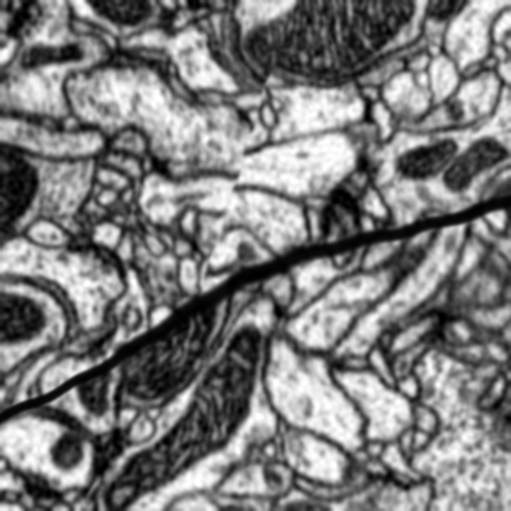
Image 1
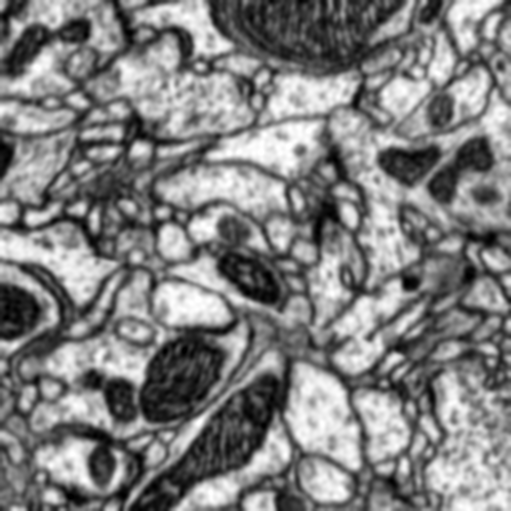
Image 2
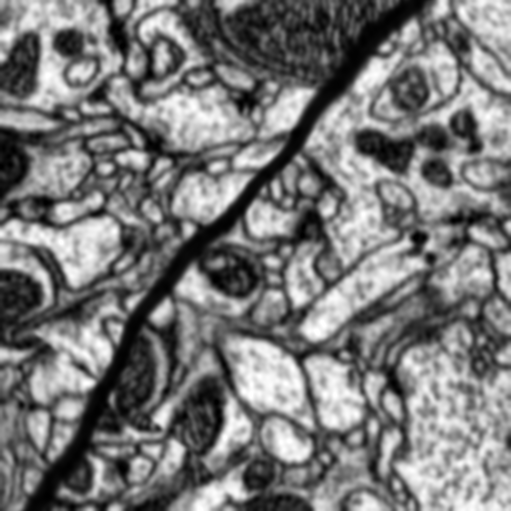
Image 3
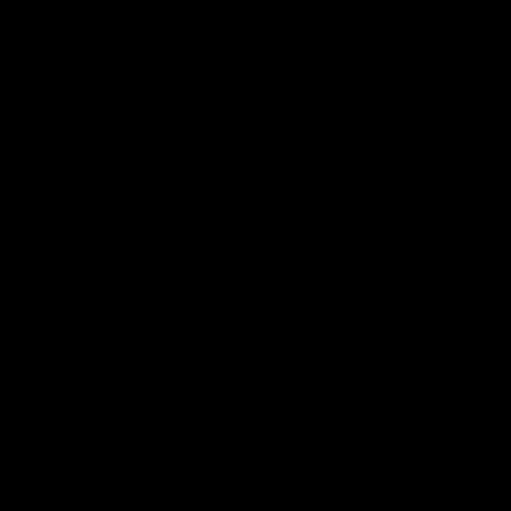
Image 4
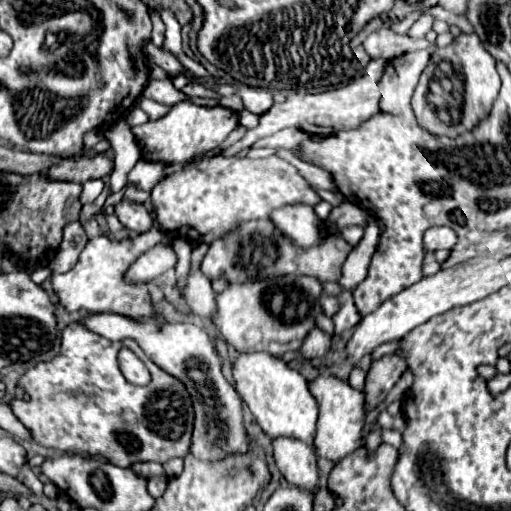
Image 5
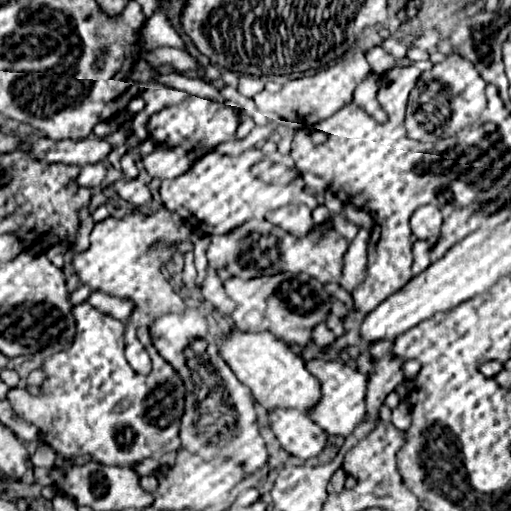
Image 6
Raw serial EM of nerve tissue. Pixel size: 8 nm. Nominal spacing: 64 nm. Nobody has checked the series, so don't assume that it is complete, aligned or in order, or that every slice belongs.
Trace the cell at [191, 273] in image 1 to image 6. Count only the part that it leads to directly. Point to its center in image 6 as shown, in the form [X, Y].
[212, 289]

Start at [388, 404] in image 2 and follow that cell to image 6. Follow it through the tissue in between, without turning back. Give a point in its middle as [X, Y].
[344, 405]

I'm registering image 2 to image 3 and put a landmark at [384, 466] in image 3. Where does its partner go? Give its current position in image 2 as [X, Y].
[411, 477]

